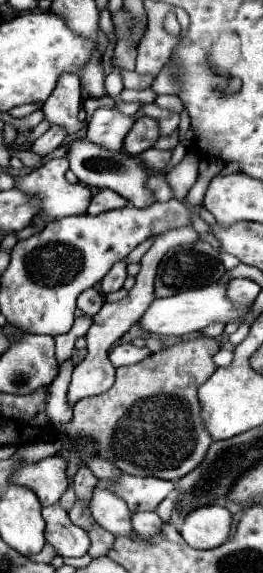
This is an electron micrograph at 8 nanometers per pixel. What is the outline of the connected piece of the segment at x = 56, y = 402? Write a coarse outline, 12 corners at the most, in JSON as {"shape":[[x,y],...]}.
{"shape":[[61,363],[59,375],[50,385],[45,414],[56,423],[72,419],[67,391],[73,363]]}

